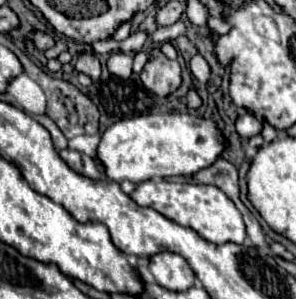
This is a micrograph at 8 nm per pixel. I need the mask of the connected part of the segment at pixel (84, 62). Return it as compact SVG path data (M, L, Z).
M83 52L83 54L79 54L75 68L77 68L79 72L87 74L93 82L97 82L99 76L101 76L101 64L99 64L99 60L95 58L95 54L91 54L91 52Z

